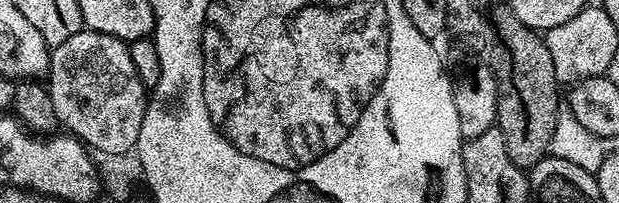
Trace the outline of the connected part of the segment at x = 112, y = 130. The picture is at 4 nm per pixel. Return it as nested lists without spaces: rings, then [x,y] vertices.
[[[82,28],[77,34],[70,36],[70,40],[62,40],[62,44],[51,47],[46,85],[50,92],[50,100],[54,100],[57,123],[93,151],[135,151],[138,132],[142,132],[146,87],[142,80],[138,80],[138,72],[134,69],[134,60],[130,60],[128,47],[129,43],[123,42],[121,38],[106,36],[102,32],[94,32],[87,28]]]

